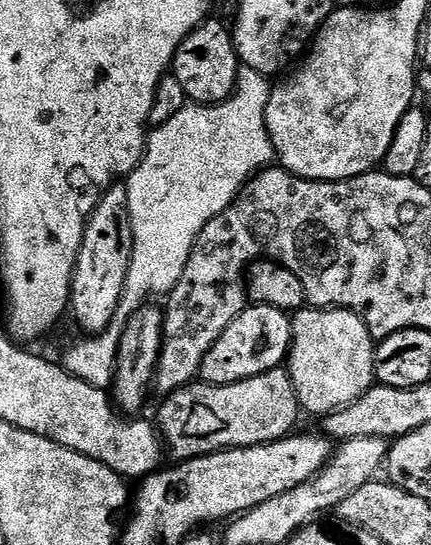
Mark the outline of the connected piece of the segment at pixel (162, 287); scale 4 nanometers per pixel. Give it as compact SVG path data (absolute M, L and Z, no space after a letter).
M247 67L241 68L236 77L236 92L227 101L221 101L219 105L185 104L168 122L147 134L144 157L136 170L126 178L132 224L132 262L126 275L124 294L112 322L103 333L89 336L84 339L88 341L80 341L69 347L62 364L70 375L90 383L90 387L107 390L111 386L116 378L116 352L129 317L149 304L148 297L163 298L171 293L178 279L182 279L182 271L188 266L194 243L206 223L231 207L245 183L251 181L261 169L273 164L272 141L264 126L269 92L270 85L264 74Z

